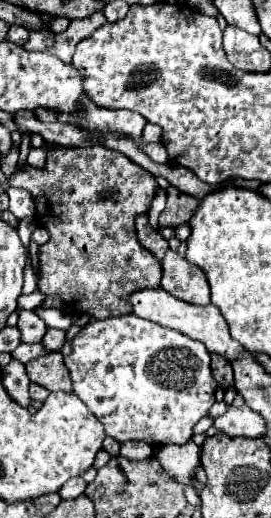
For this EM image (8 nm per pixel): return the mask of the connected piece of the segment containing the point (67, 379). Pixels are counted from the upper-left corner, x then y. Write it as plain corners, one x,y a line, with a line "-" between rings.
47,353
39,359
29,361
25,367
31,383
37,383
47,391
67,391
67,393
73,391
71,375
63,363
61,353

